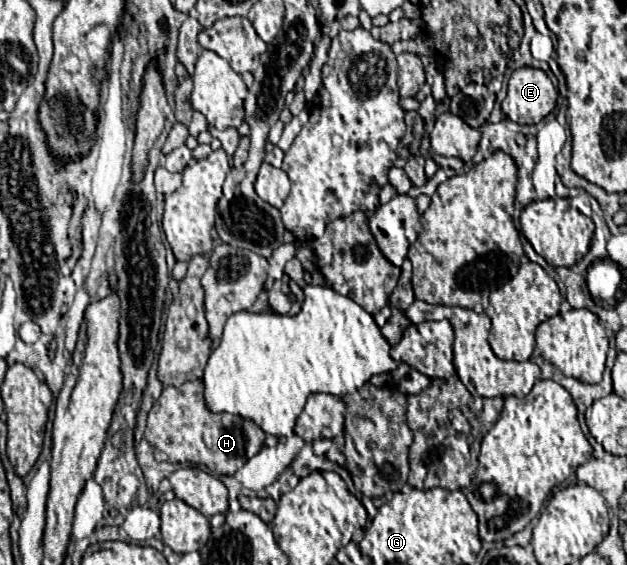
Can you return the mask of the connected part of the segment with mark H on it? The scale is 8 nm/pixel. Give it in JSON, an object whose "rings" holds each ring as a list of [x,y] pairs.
{"rings":[[[195,380],[195,382],[183,384],[181,388],[173,388],[173,386],[163,388],[159,400],[153,404],[153,408],[149,412],[145,438],[149,440],[149,444],[153,444],[161,452],[165,452],[169,456],[169,462],[191,462],[191,464],[209,468],[209,472],[215,476],[221,476],[221,474],[237,472],[237,468],[241,468],[241,464],[245,464],[245,460],[253,458],[263,446],[265,432],[261,432],[261,428],[257,428],[257,424],[249,424],[249,420],[241,420],[239,416],[229,416],[227,412],[221,412],[221,414],[209,412],[209,408],[205,408],[205,400],[203,400],[203,384],[201,384],[201,380]]]}

